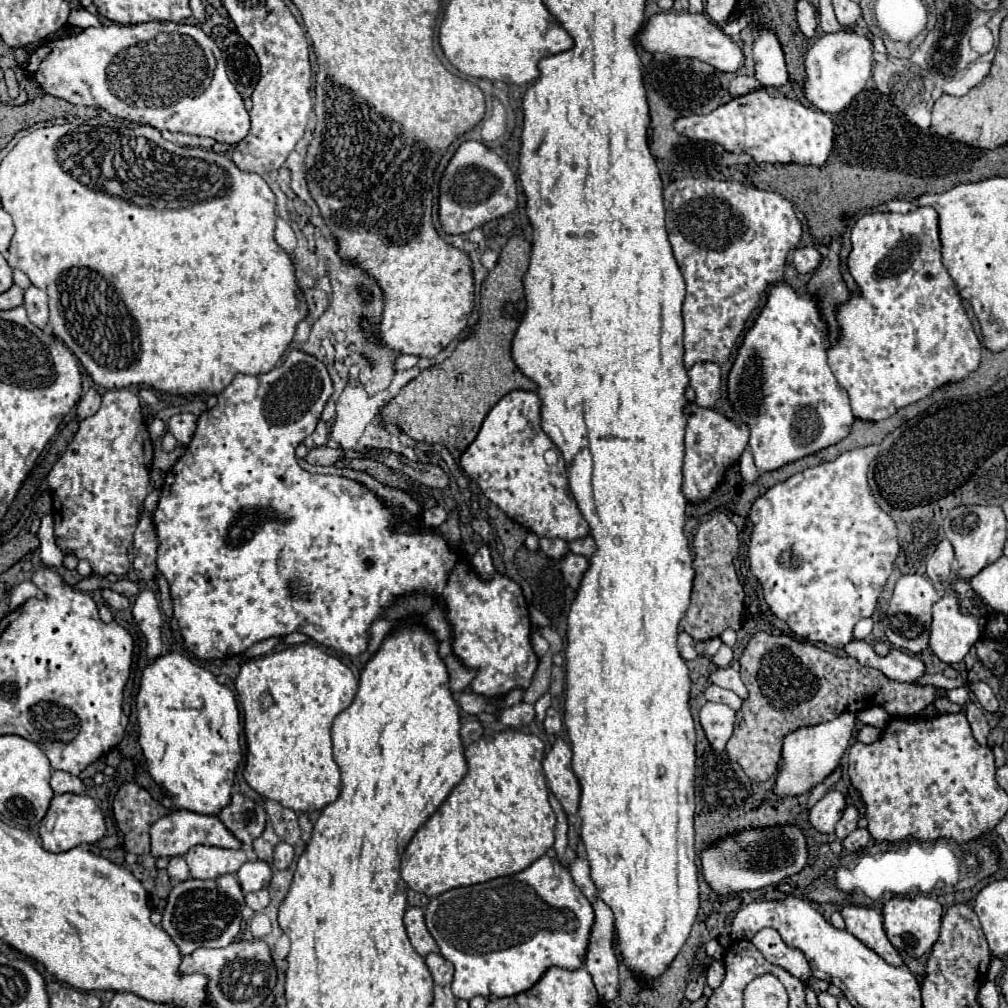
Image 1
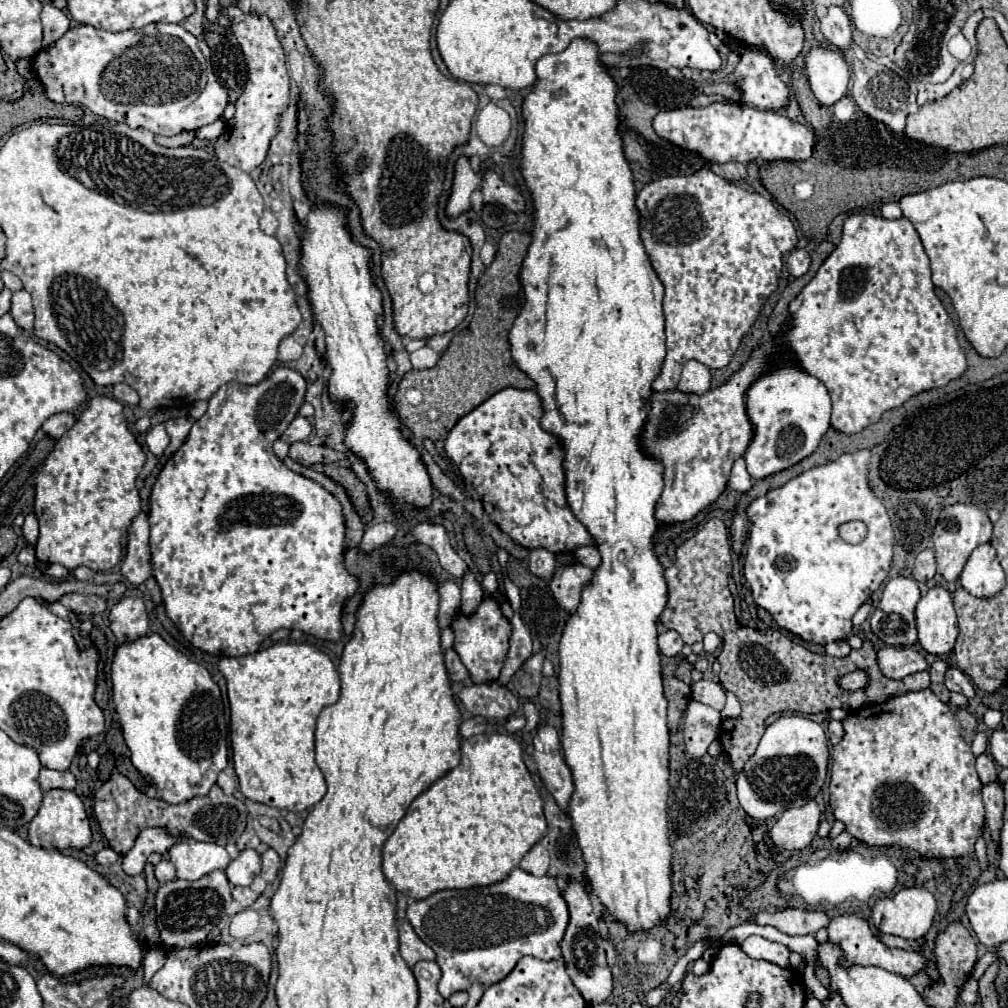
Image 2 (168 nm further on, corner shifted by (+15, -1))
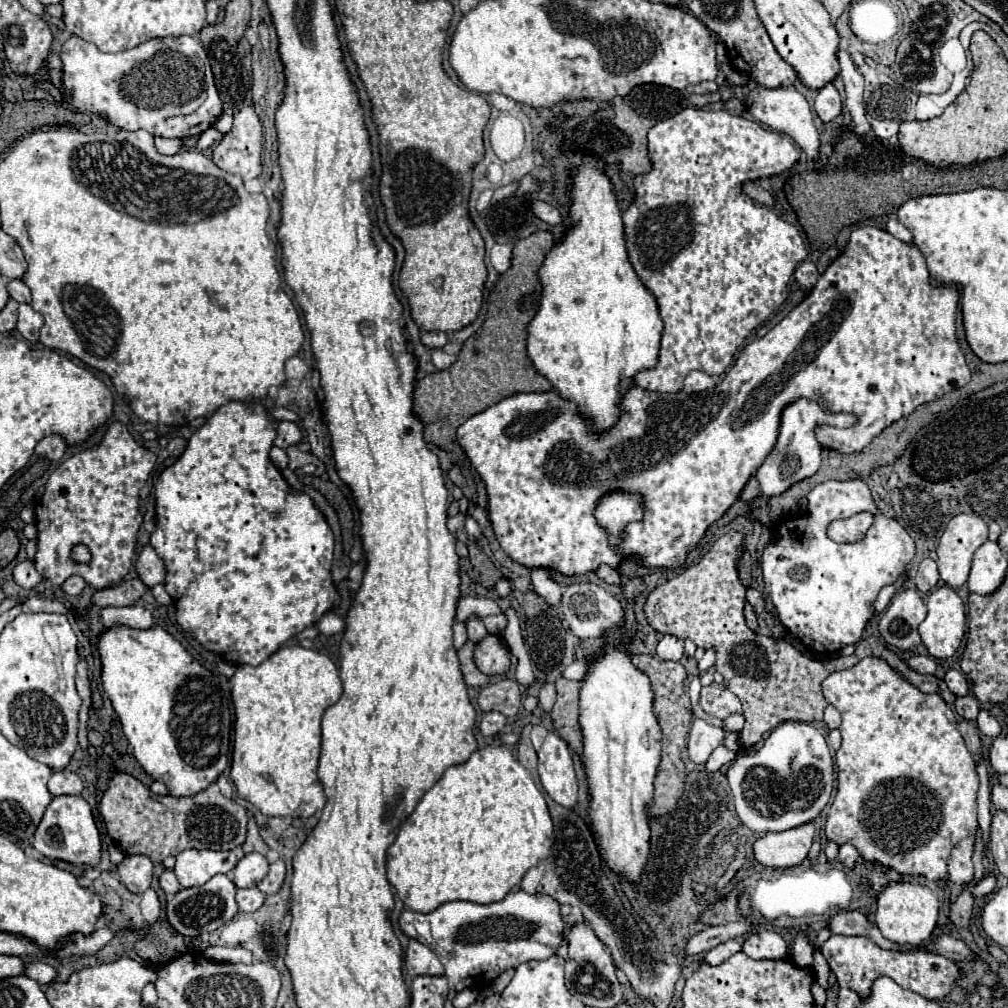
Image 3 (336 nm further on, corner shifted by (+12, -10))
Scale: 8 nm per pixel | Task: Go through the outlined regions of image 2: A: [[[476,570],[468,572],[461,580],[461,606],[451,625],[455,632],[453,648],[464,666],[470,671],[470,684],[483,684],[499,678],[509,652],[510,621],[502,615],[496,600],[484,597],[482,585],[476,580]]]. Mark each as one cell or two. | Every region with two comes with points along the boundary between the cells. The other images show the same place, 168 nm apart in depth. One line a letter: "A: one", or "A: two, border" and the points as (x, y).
A: two, border (485, 597), (477, 605), (472, 615), (459, 613)

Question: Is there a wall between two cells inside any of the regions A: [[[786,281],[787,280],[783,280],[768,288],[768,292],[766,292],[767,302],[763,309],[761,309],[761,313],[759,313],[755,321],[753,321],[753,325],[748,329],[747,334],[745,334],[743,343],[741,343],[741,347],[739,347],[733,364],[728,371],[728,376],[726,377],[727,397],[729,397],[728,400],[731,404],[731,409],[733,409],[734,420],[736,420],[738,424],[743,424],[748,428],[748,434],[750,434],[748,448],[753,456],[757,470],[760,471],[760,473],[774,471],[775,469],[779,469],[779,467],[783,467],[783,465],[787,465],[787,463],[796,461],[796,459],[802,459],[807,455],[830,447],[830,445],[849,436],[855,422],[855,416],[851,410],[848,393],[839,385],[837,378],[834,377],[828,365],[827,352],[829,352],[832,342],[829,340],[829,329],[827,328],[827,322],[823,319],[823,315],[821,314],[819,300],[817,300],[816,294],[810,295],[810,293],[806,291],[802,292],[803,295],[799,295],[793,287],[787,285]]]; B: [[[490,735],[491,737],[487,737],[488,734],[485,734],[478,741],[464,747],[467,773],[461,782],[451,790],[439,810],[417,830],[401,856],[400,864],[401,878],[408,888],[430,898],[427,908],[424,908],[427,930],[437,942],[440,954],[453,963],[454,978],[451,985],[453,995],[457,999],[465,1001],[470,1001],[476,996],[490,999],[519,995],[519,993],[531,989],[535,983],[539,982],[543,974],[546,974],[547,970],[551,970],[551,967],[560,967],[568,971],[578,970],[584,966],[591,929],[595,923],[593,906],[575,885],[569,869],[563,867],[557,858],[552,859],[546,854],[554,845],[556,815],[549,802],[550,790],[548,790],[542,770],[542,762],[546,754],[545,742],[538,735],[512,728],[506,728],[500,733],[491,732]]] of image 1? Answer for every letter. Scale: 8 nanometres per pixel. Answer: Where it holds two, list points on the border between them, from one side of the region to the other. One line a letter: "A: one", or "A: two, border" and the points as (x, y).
A: one
B: two, border (545, 854), (512, 874), (450, 888), (430, 898)

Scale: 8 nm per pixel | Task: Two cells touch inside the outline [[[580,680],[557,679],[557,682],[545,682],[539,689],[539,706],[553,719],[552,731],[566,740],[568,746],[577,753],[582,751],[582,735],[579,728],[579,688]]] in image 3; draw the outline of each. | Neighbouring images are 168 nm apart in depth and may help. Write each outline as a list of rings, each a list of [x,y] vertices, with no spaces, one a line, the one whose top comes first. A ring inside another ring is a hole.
[[[557,679],[554,682],[556,687],[556,700],[548,717],[553,719],[552,731],[557,732],[559,737],[566,740],[568,746],[577,753],[582,751],[582,735],[579,728],[579,688],[580,680]]]
[[[545,682],[541,689],[539,689],[539,706],[542,710],[545,709],[545,714],[549,714],[549,712],[553,708],[553,704],[555,704],[556,700],[556,687],[554,683]]]

